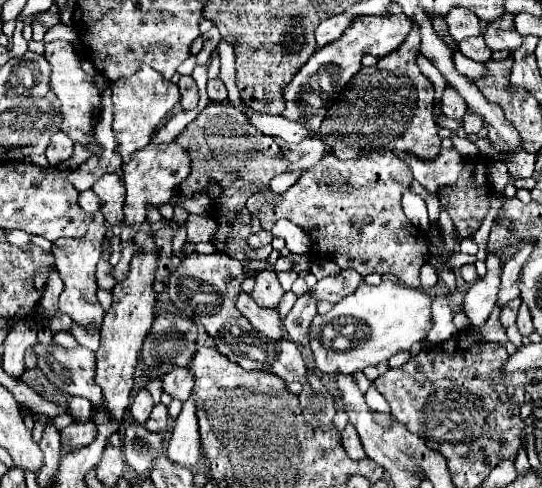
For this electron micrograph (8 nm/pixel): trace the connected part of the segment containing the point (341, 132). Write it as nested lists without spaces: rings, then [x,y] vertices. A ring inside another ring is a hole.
[[[414,25],[414,29],[410,31],[408,39],[404,41],[404,45],[400,45],[396,51],[388,53],[386,57],[382,57],[382,59],[378,61],[378,65],[374,65],[374,67],[362,67],[362,69],[360,69],[360,71],[358,71],[358,73],[356,73],[356,75],[348,81],[348,85],[342,89],[340,97],[338,97],[338,99],[336,99],[336,103],[330,107],[328,115],[324,117],[322,127],[320,127],[320,131],[318,131],[320,139],[326,143],[328,151],[330,151],[332,155],[336,155],[336,157],[340,157],[340,159],[358,159],[362,151],[368,151],[368,149],[370,149],[370,151],[374,151],[374,149],[378,149],[378,147],[388,149],[388,151],[398,151],[398,153],[410,153],[410,155],[414,155],[414,157],[418,157],[418,159],[422,159],[422,161],[426,161],[426,163],[428,163],[428,161],[434,161],[434,159],[440,155],[442,147],[440,147],[440,137],[438,137],[438,125],[434,123],[434,117],[432,117],[432,105],[434,105],[434,85],[430,83],[430,79],[428,79],[428,77],[424,77],[424,75],[420,73],[420,69],[418,69],[418,65],[416,65],[418,49],[420,49],[420,37],[418,37],[416,25]]]

